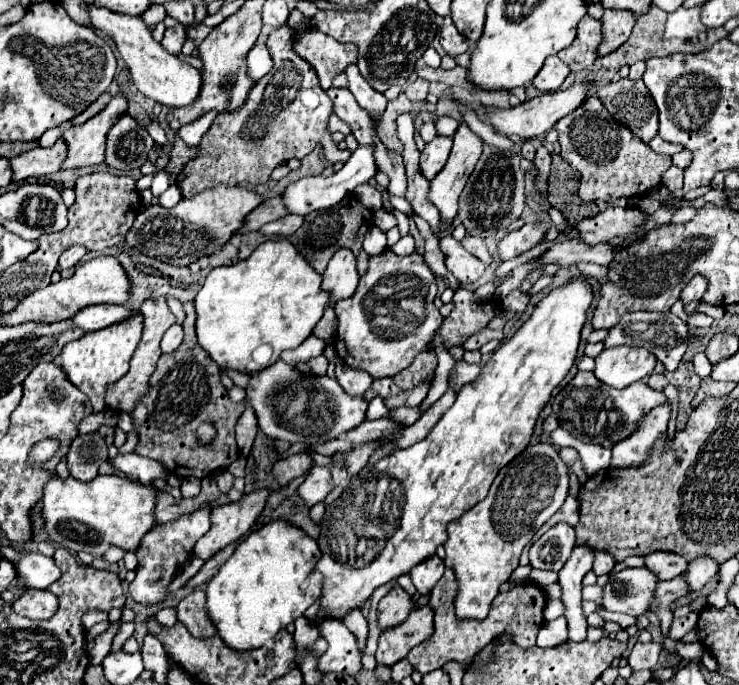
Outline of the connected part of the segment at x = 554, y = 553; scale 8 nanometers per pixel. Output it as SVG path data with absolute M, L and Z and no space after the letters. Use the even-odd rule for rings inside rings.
M559 522L549 528L529 550L529 560L533 568L555 570L559 572L561 566L571 556L575 548L575 528L567 522Z

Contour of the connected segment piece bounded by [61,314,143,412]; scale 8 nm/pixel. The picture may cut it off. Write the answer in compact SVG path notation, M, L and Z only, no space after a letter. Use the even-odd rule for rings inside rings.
M135 314L127 324L111 324L111 328L105 328L103 332L89 332L63 348L61 368L67 372L67 378L89 396L93 412L103 412L107 384L117 382L129 370L135 346L139 346L139 336L143 336L143 316Z

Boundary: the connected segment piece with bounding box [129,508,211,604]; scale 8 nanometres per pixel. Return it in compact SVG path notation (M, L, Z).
M201 508L199 512L191 512L191 516L181 516L179 520L157 524L147 536L143 538L143 544L137 550L139 566L137 566L137 578L129 584L129 592L135 602L139 604L155 604L161 602L167 594L167 584L173 580L175 570L179 566L179 558L187 558L193 552L195 542L205 536L211 528L211 508Z

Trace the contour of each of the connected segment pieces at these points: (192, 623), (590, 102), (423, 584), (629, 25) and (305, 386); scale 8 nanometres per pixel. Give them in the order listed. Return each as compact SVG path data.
M195 590L177 604L177 620L183 622L195 638L215 636L215 624L207 616L207 596L203 590Z
M589 96L575 112L563 116L555 128L559 132L563 160L581 174L579 198L583 202L615 202L617 198L643 196L661 182L663 172L671 166L671 156L653 152L629 128L615 122L597 96Z
M437 554L429 556L421 564L417 564L411 570L411 580L413 580L417 592L419 594L429 594L433 590L433 586L439 582L439 578L443 576L443 570L445 570L445 564Z
M605 10L603 22L603 42L599 46L599 54L609 54L617 50L631 34L637 16L627 10Z
M277 360L273 366L251 376L247 386L247 398L255 408L259 428L269 438L307 446L339 438L341 434L363 422L367 410L365 400L347 396L343 388L337 384L337 380L329 376L301 374L283 360Z

